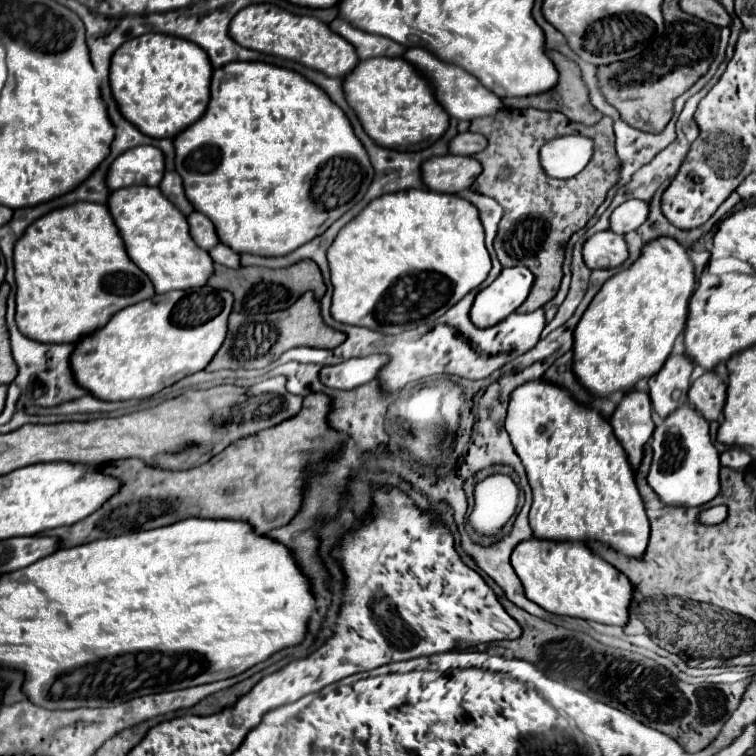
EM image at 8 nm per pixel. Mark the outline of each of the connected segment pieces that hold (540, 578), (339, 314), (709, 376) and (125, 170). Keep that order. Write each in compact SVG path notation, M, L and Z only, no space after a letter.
M532 538L514 548L512 568L524 586L526 598L540 608L560 616L626 626L634 586L624 574L604 564L600 556L586 550L586 546L578 546L578 542L538 542Z
M428 188L402 190L398 194L376 198L358 218L338 232L338 238L328 250L328 262L334 284L334 320L354 326L370 326L372 330L382 330L386 336L396 336L420 324L434 322L462 300L462 296L478 288L490 272L490 254L484 244L484 226L478 208L456 194L434 192Z
M704 372L688 392L688 404L694 406L708 422L718 420L726 402L726 384L716 376L716 372Z
M138 146L118 156L108 172L108 188L118 190L132 184L158 186L164 174L164 152L156 146Z

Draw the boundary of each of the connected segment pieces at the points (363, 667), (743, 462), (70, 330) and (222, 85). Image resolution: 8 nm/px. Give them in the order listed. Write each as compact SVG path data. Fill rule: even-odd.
M378 490L374 498L374 518L358 532L348 536L344 544L334 552L336 556L340 556L344 572L348 576L346 602L342 606L340 622L336 624L336 634L312 656L296 660L282 668L282 672L278 672L290 676L290 702L296 702L306 694L318 692L324 686L338 682L350 674L366 672L390 662L432 656L448 652L454 646L468 648L482 642L514 640L520 636L520 626L514 624L512 618L504 612L482 576L460 560L448 528L432 524L430 516L416 510L412 502L398 490Z
M732 448L732 450L724 452L724 454L720 454L720 464L726 466L726 468L730 468L730 470L744 472L744 470L748 470L748 466L752 464L752 458L750 458L744 450Z
M78 202L78 206L54 210L54 214L46 214L46 218L38 218L38 222L34 222L34 226L30 226L30 230L26 230L26 238L22 238L22 242L18 242L18 246L14 246L14 270L16 270L16 324L18 324L18 330L22 330L22 334L26 334L26 338L34 338L38 342L78 344L82 338L86 338L86 336L94 334L96 330L100 330L102 326L106 326L106 322L114 316L114 312L154 296L154 284L136 264L132 264L132 260L126 252L126 246L122 244L120 232L108 212L108 206L94 204L94 202Z
M230 62L214 70L210 92L212 92L212 98L210 98L206 114L198 122L194 122L194 126L188 126L182 134L178 134L174 138L174 146L176 146L176 170L184 180L186 196L190 198L196 210L206 214L214 222L220 242L230 244L230 248L238 250L240 254L248 252L248 254L262 254L262 256L286 256L298 246L322 234L330 224L334 224L344 212L348 212L354 204L358 204L364 198L374 178L372 162L362 142L354 134L354 128L350 120L346 118L346 114L342 112L342 108L336 106L320 86L316 86L314 82L310 82L308 78L304 78L302 74L294 70L272 66L266 62Z

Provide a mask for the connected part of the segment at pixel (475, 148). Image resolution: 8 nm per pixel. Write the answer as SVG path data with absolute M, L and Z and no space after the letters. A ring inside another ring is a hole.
M464 132L458 134L456 138L450 140L450 154L460 154L460 156L472 156L482 152L488 146L488 138L482 134L474 132Z

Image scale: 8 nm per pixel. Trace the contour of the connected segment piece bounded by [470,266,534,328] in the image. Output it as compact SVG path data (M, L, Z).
M526 266L504 268L500 276L476 294L470 320L478 328L488 328L512 314L530 294L534 274Z

